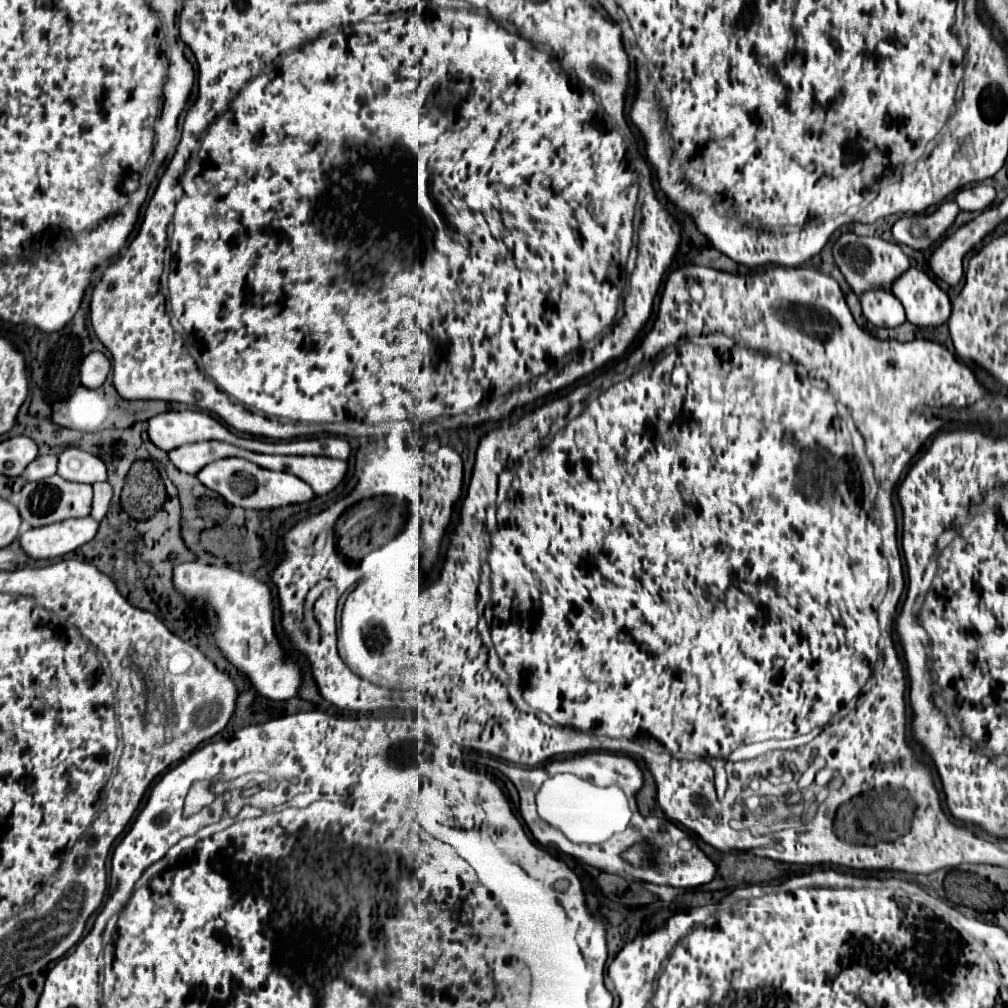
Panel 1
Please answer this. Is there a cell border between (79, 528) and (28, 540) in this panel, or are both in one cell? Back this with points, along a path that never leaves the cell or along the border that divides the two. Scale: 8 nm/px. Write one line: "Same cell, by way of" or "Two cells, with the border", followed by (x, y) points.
Same cell, by way of (68, 523)

